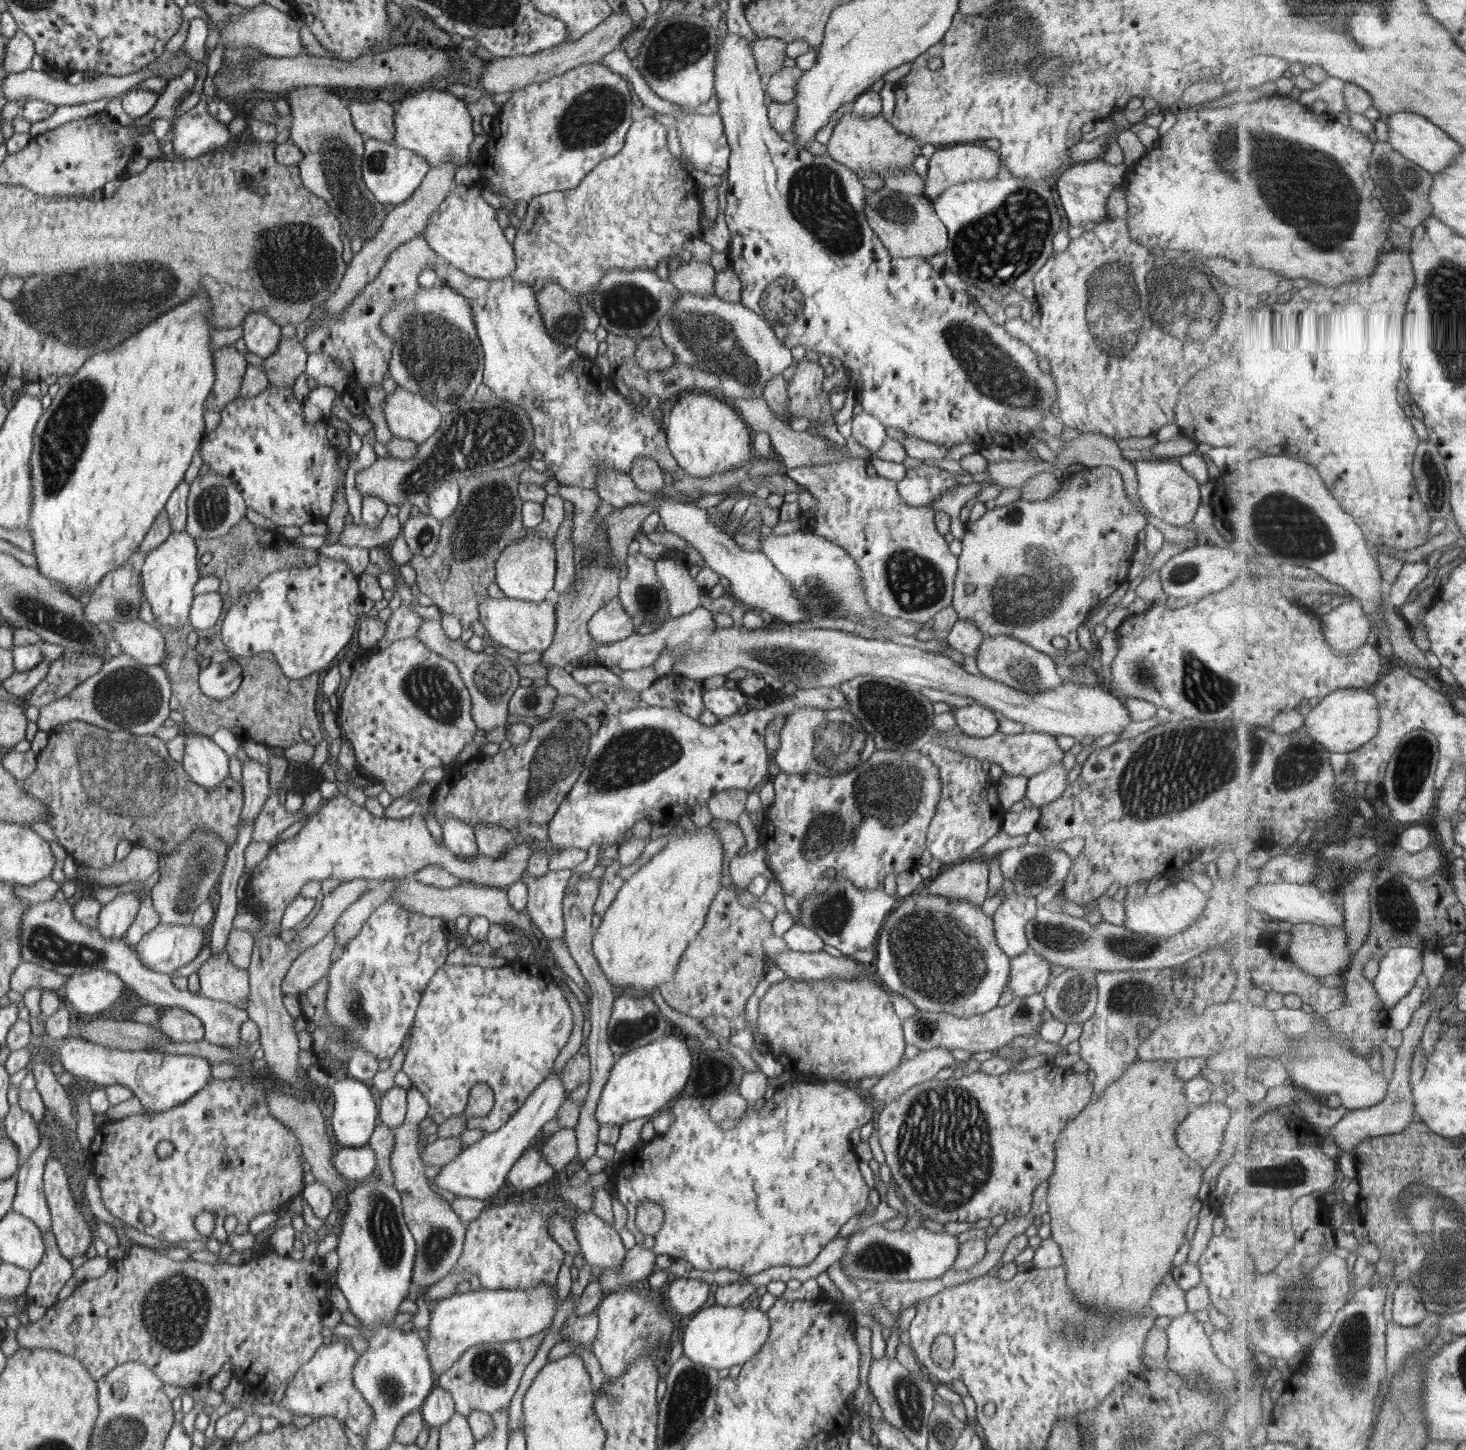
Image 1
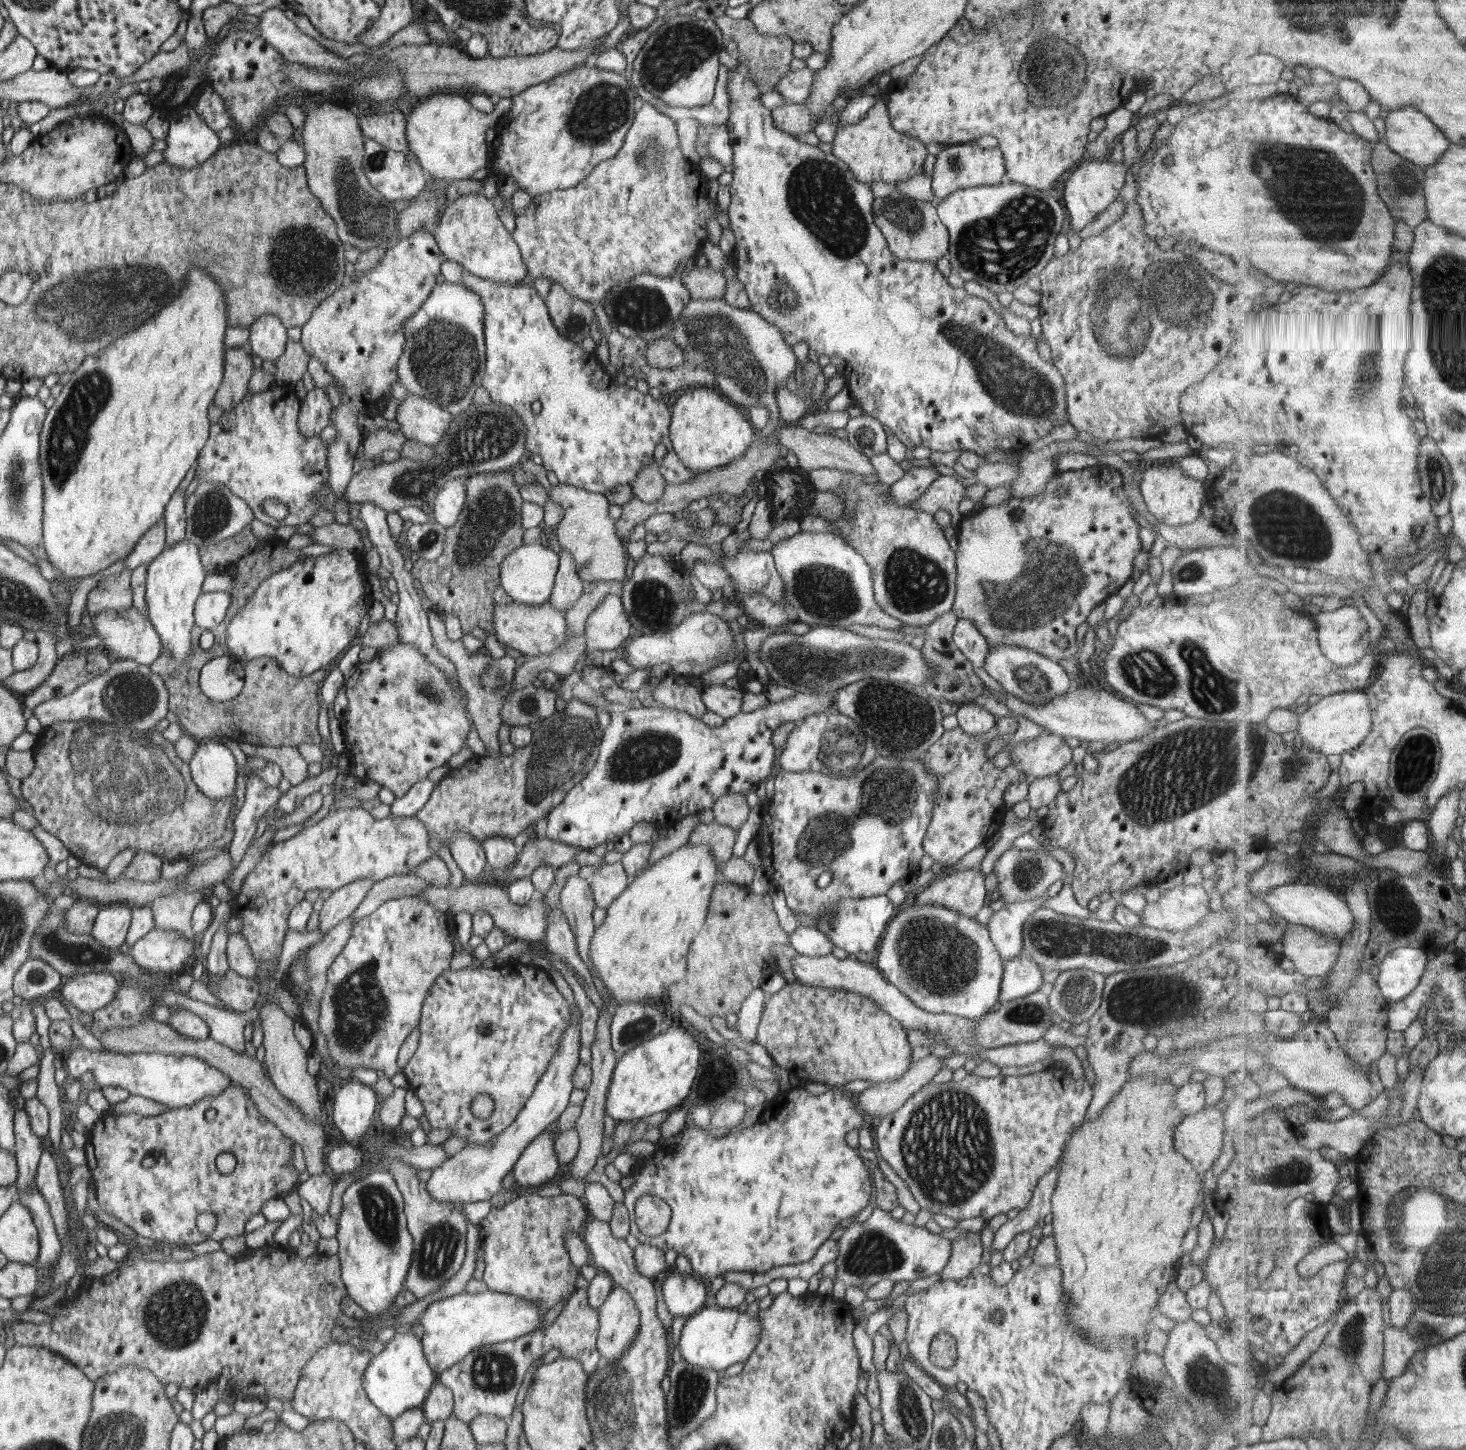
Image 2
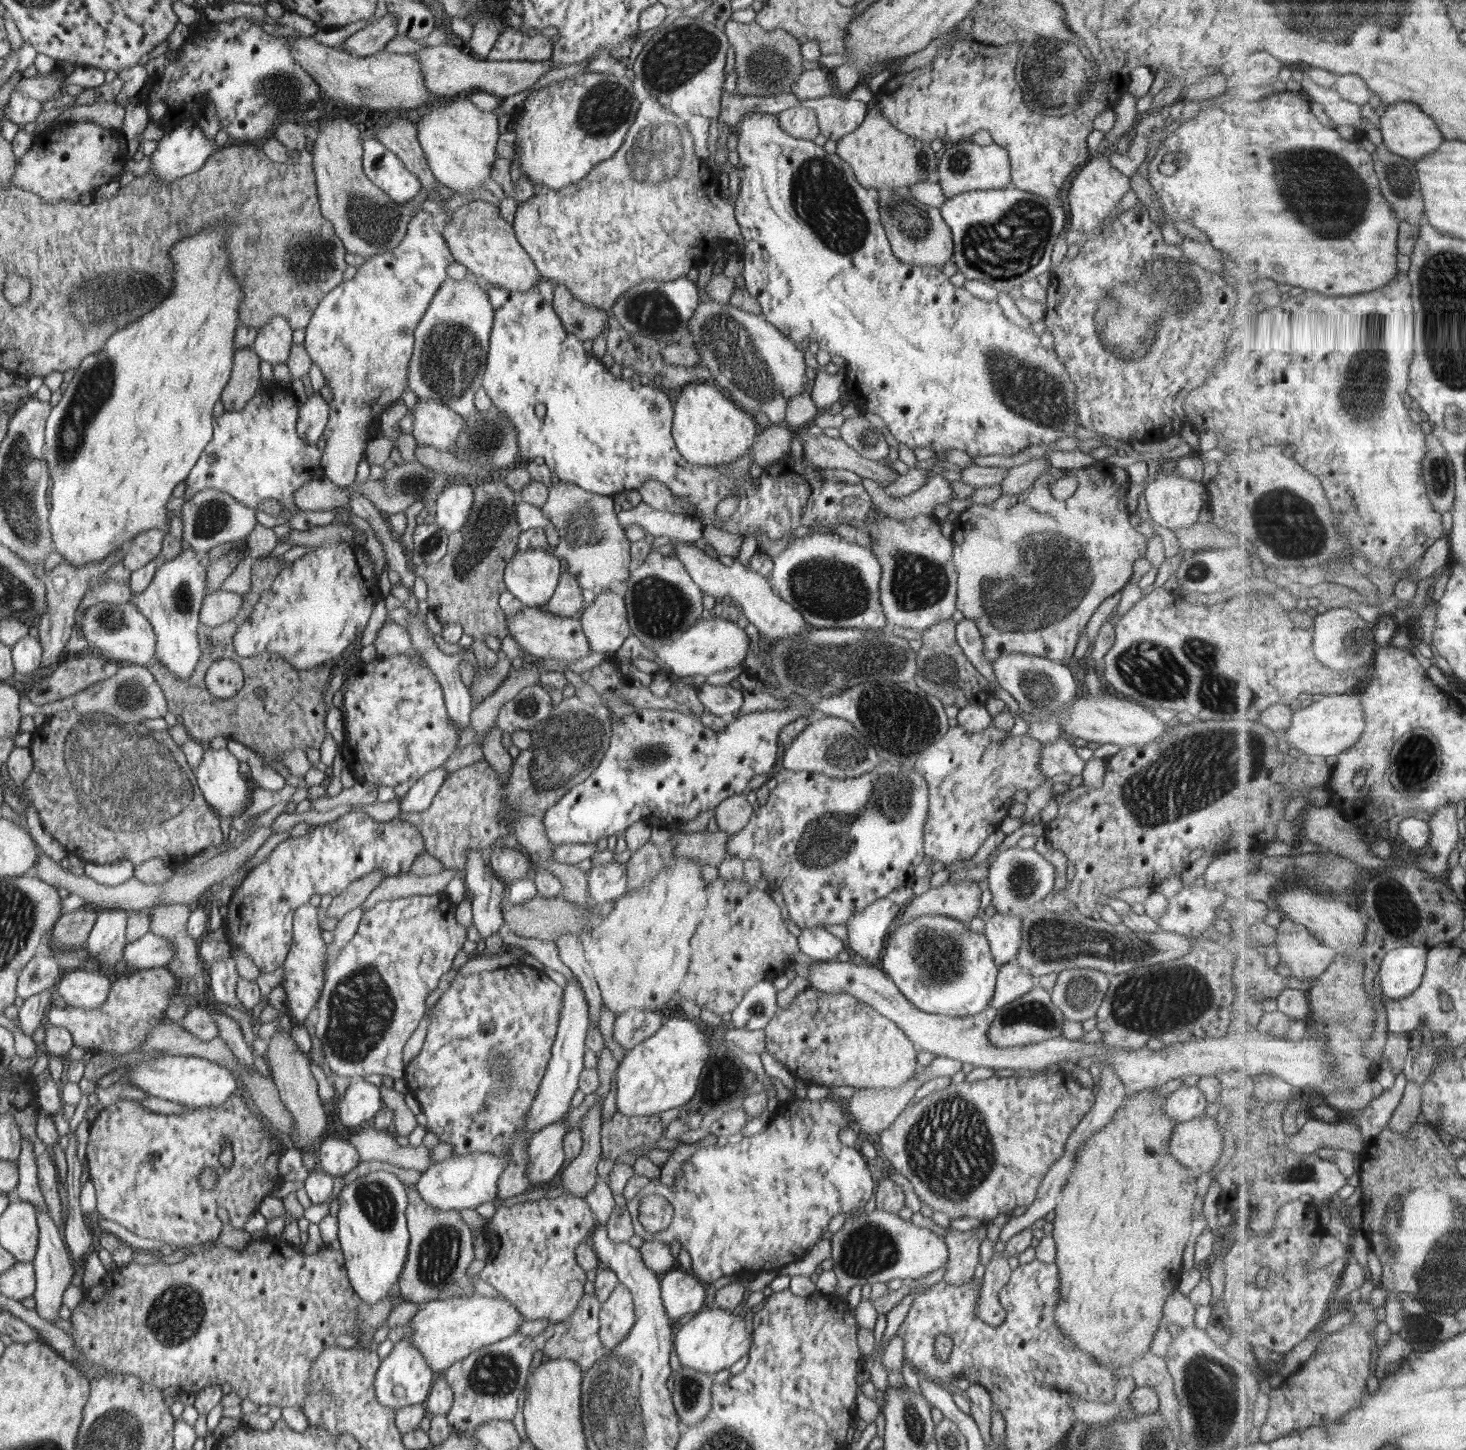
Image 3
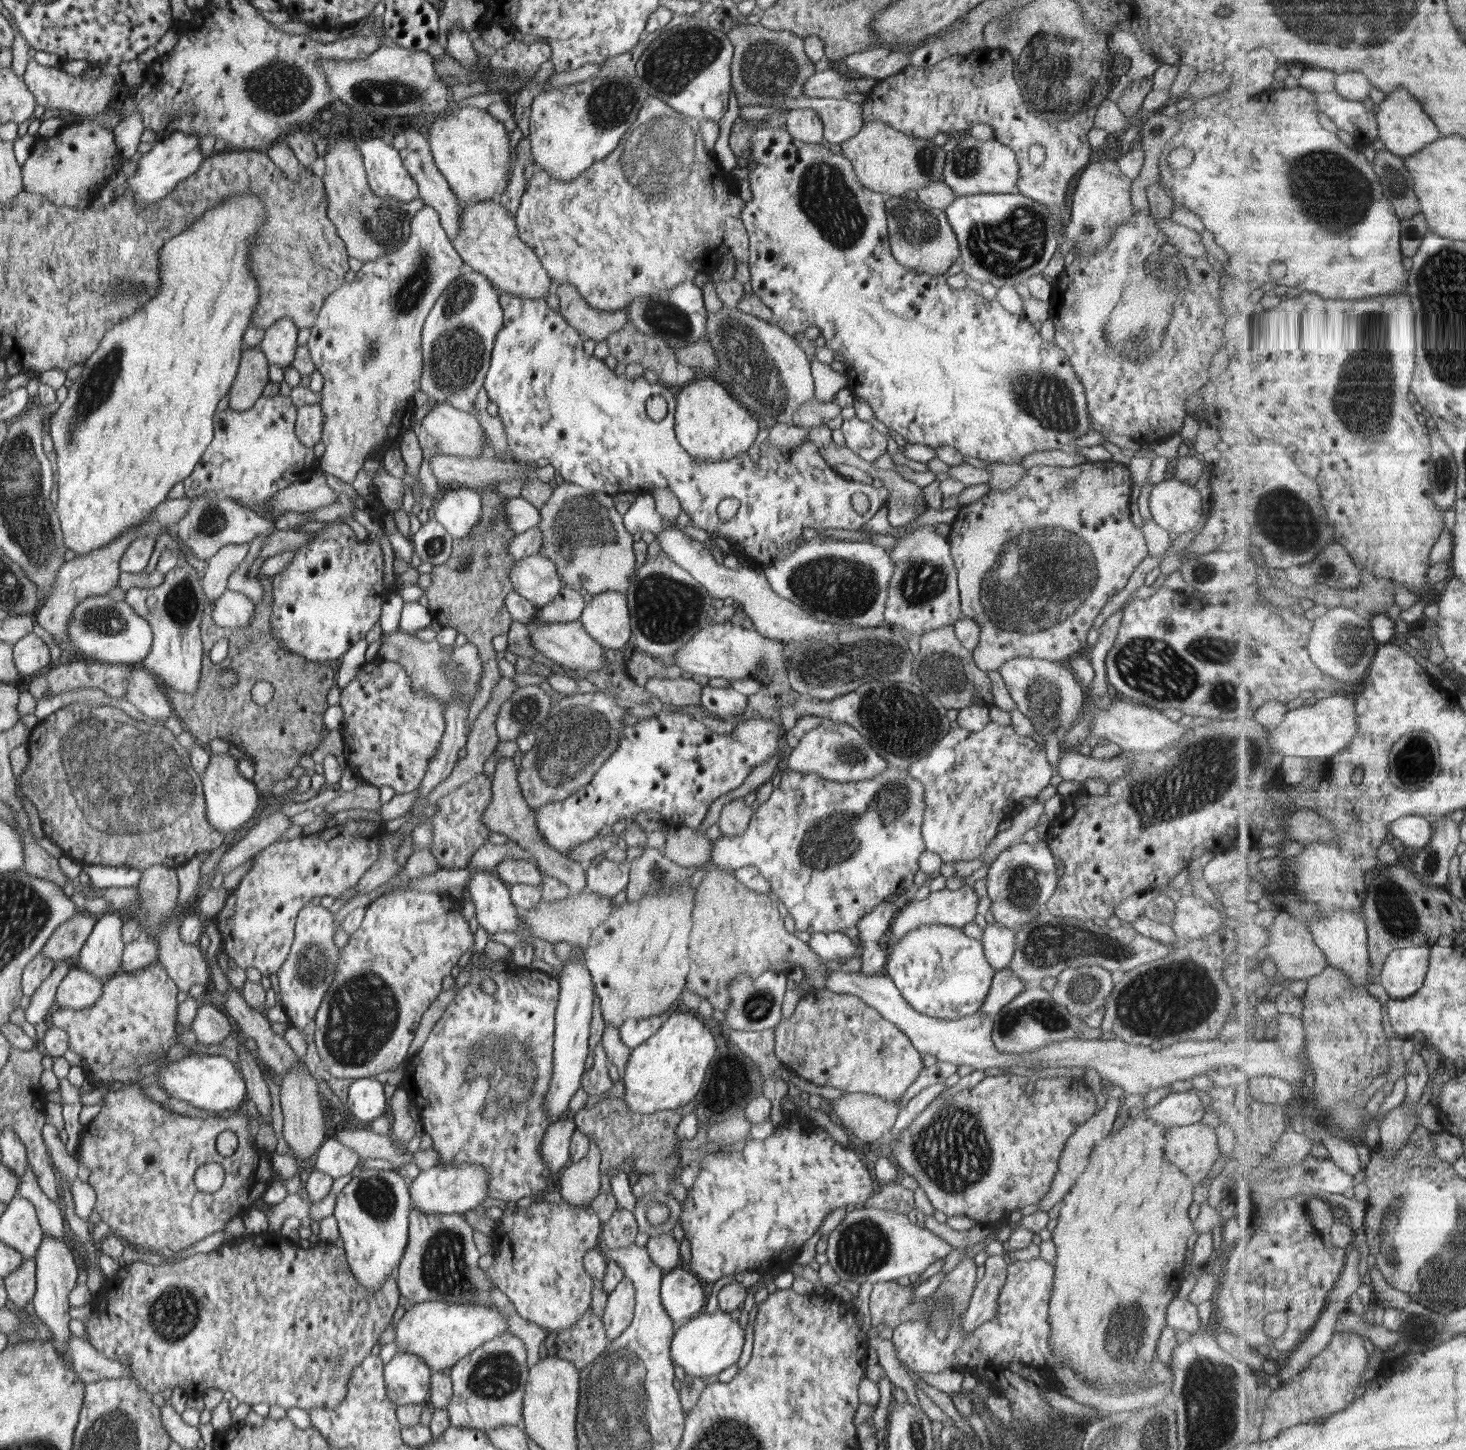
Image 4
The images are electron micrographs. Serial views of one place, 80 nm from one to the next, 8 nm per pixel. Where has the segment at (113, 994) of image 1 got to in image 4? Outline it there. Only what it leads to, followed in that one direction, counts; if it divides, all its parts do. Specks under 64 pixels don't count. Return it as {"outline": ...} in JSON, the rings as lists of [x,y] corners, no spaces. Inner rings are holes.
{"outline":[[[74,968],[63,978],[55,992],[60,1009],[86,1009],[95,1004],[103,993],[104,980],[100,980],[82,968]]]}

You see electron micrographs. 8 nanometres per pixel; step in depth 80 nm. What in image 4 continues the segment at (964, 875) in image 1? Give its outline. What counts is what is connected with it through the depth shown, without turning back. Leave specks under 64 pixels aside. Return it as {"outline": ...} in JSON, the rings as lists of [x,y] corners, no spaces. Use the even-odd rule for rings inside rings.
{"outline":[[[952,884],[944,890],[930,892],[927,898],[908,902],[891,920],[889,946],[892,947],[899,940],[902,940],[902,936],[925,924],[945,924],[962,929],[968,922],[974,920],[978,900],[974,888]]]}

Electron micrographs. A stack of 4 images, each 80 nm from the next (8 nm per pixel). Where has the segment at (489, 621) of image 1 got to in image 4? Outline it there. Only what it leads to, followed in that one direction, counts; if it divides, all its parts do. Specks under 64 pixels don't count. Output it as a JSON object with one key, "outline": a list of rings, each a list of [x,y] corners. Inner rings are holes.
{"outline":[[[536,616],[528,623],[524,623],[529,632],[531,645],[544,657],[560,664],[565,670],[578,671],[579,675],[589,671],[598,671],[604,668],[607,660],[604,660],[604,648],[594,642],[579,621],[568,623],[540,623]]]}

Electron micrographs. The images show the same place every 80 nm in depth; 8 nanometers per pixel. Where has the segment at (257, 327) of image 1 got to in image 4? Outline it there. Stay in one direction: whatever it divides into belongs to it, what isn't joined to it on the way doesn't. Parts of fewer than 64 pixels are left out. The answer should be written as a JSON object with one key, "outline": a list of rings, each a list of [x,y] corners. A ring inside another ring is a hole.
{"outline":[[[281,318],[265,329],[259,346],[272,364],[282,368],[293,364],[299,346],[299,329],[291,318]]]}

